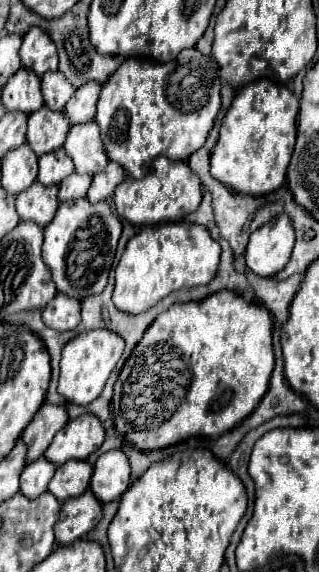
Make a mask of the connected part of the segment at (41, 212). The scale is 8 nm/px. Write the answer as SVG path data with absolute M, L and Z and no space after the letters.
M34 181L30 185L30 189L22 191L16 197L16 207L18 207L18 215L24 221L34 221L40 227L48 225L58 209L58 185L42 185L38 181Z

